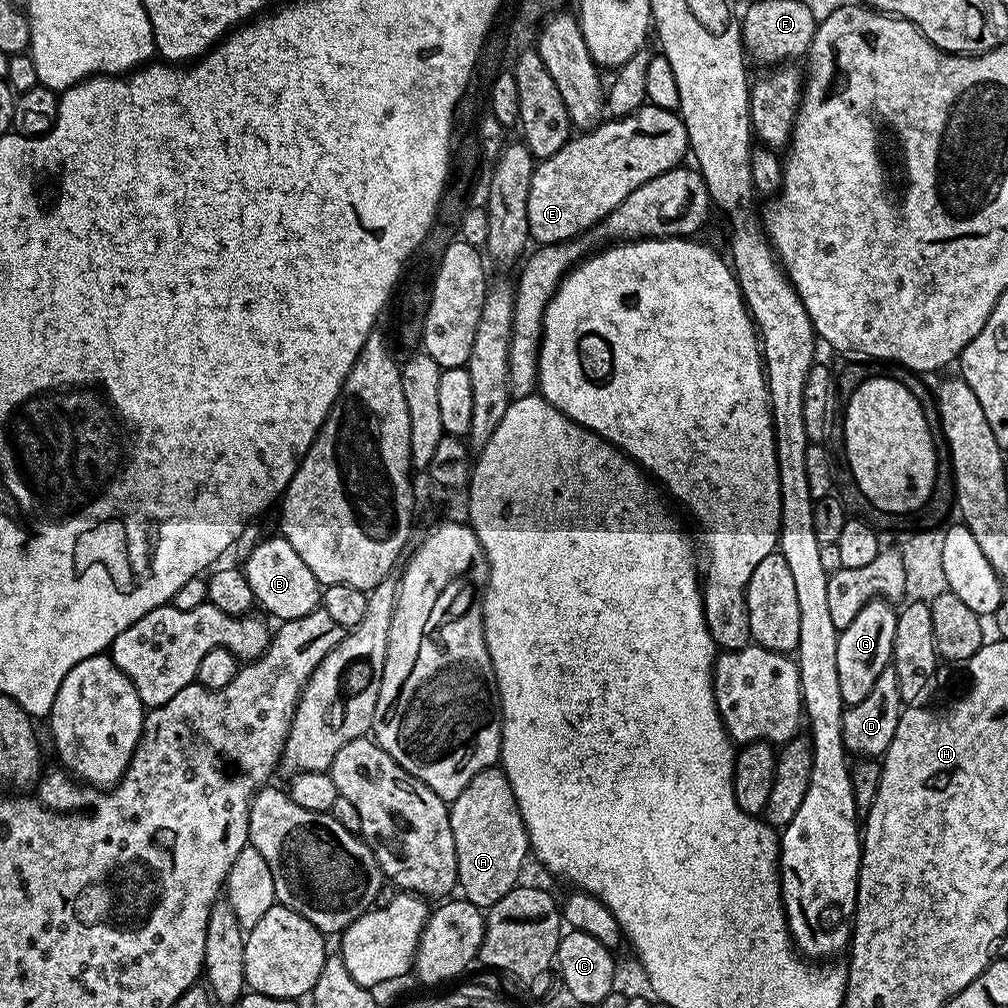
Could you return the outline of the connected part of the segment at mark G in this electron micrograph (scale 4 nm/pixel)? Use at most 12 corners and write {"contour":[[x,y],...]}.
{"contour":[[872,600],[838,638],[845,705],[889,667],[897,609]]}

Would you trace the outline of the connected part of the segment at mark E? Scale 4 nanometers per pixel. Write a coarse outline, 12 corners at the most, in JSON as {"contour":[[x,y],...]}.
{"contour":[[647,102],[535,165],[540,246],[576,239],[681,167],[679,111]]}

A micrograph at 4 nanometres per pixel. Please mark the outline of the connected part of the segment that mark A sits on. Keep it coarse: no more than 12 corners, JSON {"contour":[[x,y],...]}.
{"contour":[[503,767],[451,801],[459,891],[481,910],[521,883],[528,831]]}

